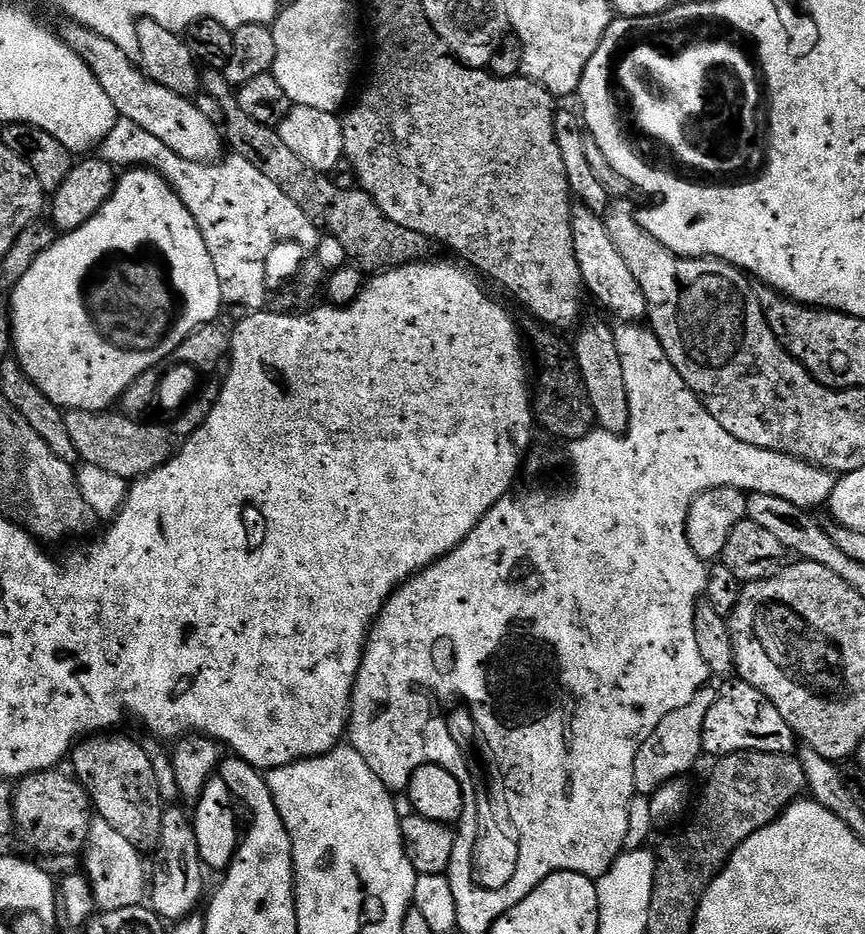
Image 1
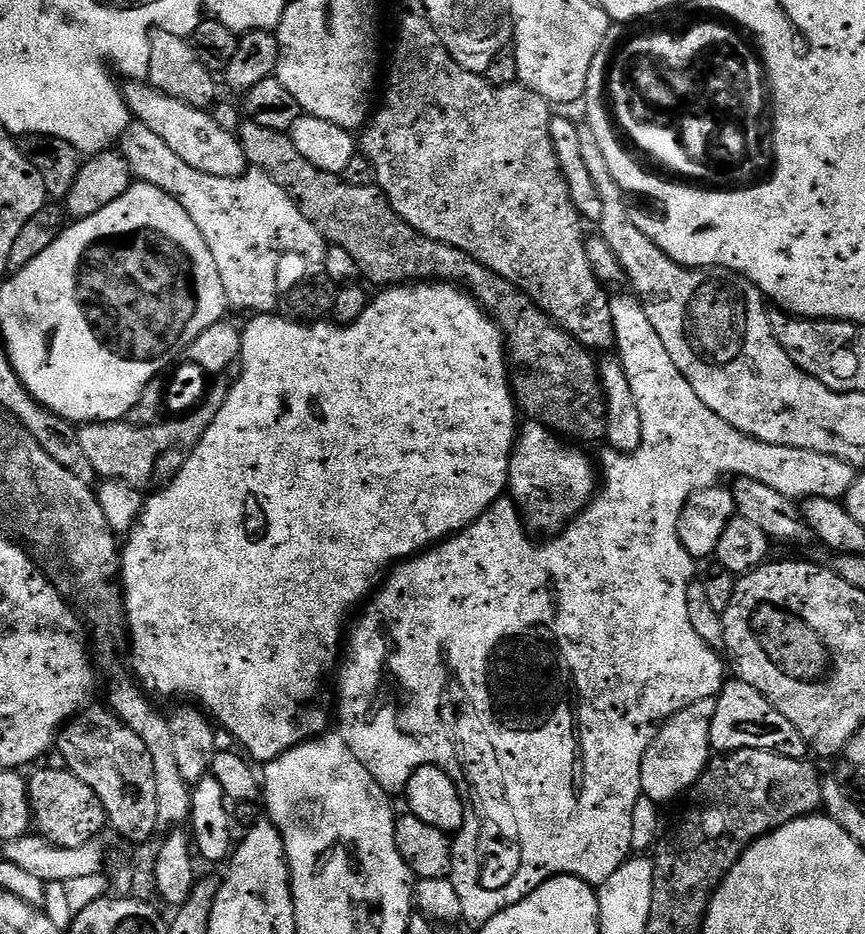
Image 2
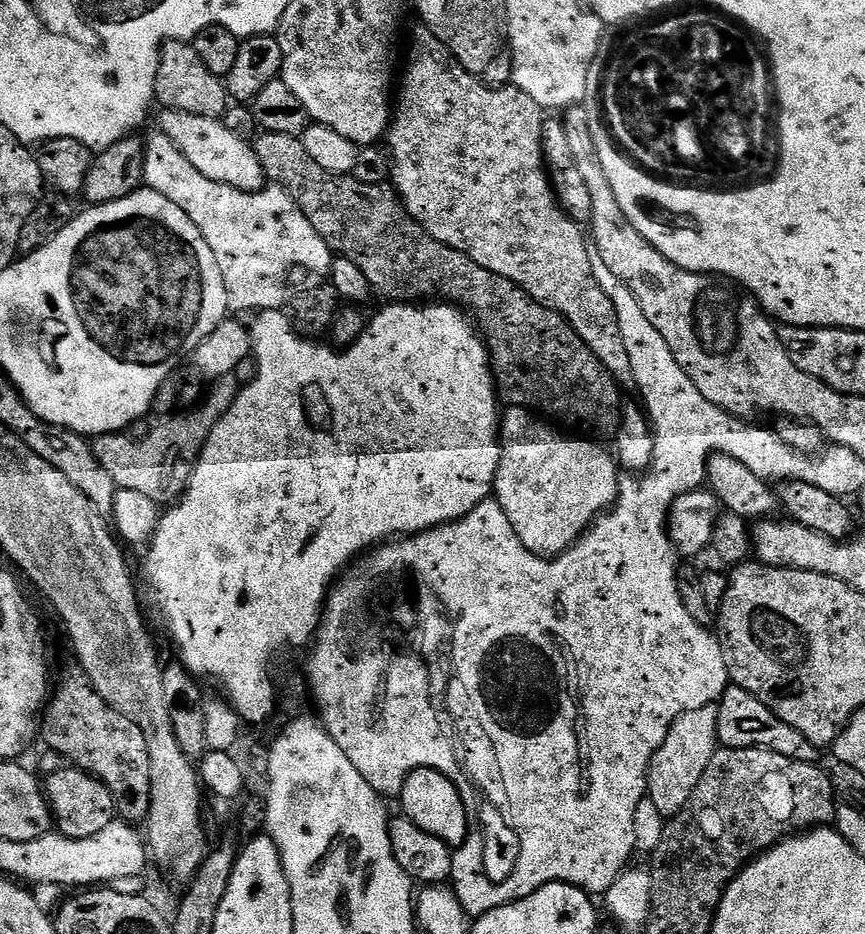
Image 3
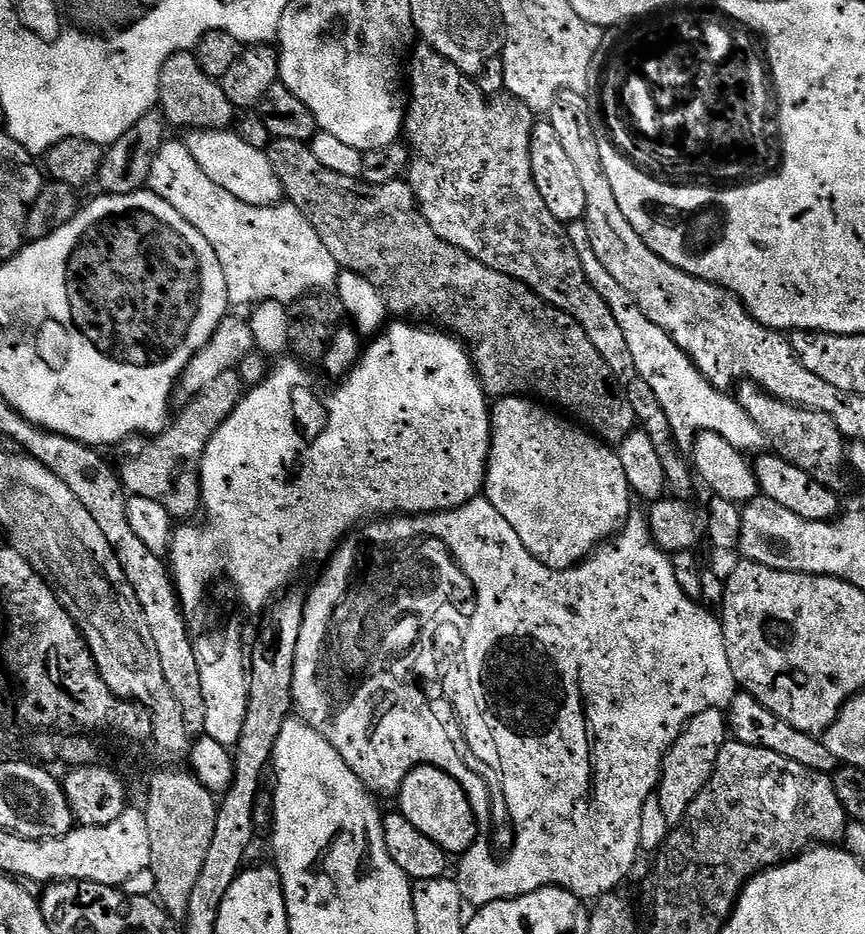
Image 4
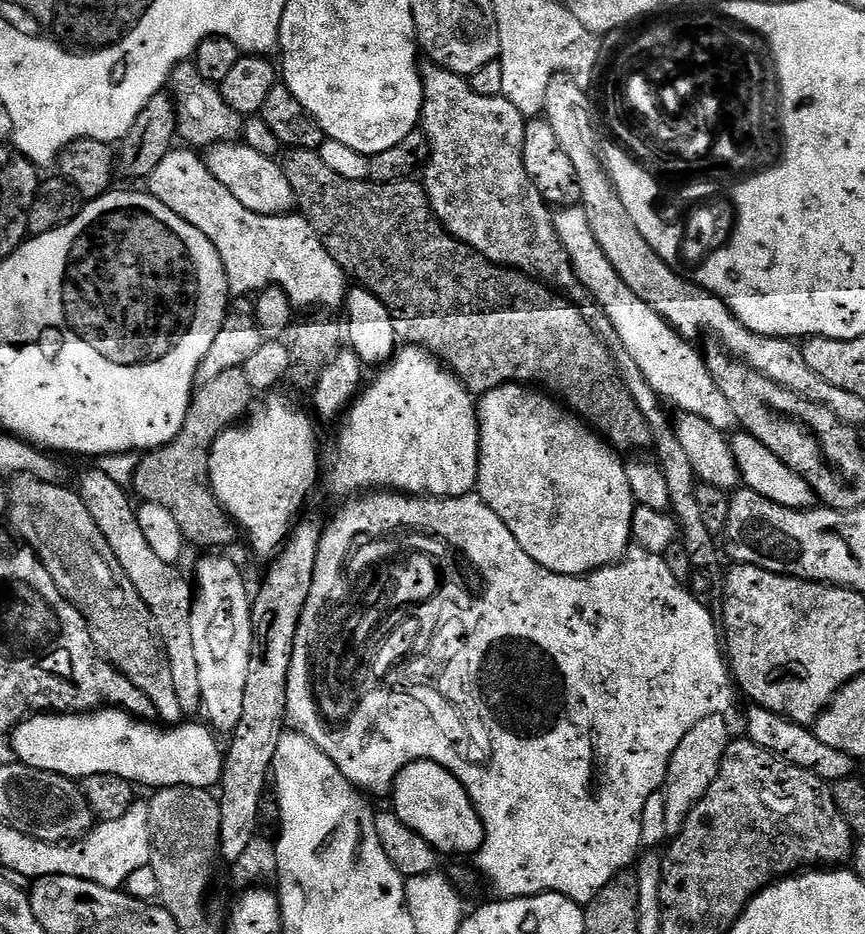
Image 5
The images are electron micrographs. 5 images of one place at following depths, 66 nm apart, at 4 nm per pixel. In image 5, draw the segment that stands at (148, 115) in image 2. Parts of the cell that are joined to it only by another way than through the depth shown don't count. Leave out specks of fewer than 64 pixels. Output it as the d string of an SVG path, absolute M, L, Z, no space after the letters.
M243 142L214 144L206 152L206 163L210 174L246 206L246 210L254 210L254 214L263 216L282 216L293 211L296 199L290 190L290 182L286 182L283 167L273 157L258 154L258 150L250 150Z

